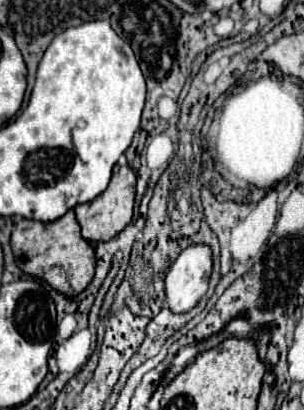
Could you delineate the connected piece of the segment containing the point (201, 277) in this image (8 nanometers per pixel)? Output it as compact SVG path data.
M191 245L179 253L165 275L165 303L173 313L191 311L207 293L211 277L209 245Z

